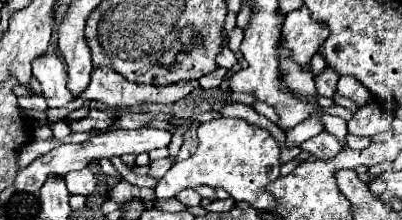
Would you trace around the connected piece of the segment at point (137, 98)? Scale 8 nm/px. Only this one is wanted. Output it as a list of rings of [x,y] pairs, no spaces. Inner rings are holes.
[[[102,67],[102,69],[94,69],[92,71],[92,79],[90,85],[86,87],[78,98],[73,99],[70,103],[63,107],[46,110],[46,115],[50,123],[66,119],[70,112],[83,106],[84,101],[98,100],[106,103],[108,107],[116,109],[116,107],[132,107],[136,103],[172,103],[178,101],[182,97],[186,97],[192,89],[196,89],[198,83],[196,81],[188,81],[188,83],[174,83],[174,85],[166,85],[166,87],[156,87],[156,85],[140,85],[140,83],[130,83],[126,81],[122,75],[118,75],[116,71],[112,71],[110,67]]]

